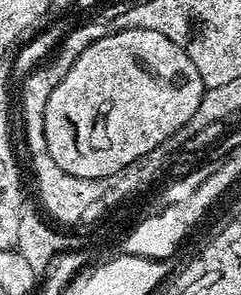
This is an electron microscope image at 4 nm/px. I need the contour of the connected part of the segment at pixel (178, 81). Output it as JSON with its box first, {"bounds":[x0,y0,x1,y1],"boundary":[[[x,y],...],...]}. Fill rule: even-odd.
{"bounds":[44,27,205,177],"boundary":[[[145,27],[115,31],[113,35],[94,41],[90,49],[70,65],[66,77],[58,81],[58,89],[50,93],[44,114],[46,149],[50,149],[54,163],[74,177],[110,177],[110,173],[118,173],[128,160],[138,161],[138,157],[162,145],[170,133],[182,129],[182,125],[194,117],[194,109],[198,109],[198,101],[202,101],[205,90],[198,69],[194,69],[194,61],[190,61],[182,48],[174,45],[163,31]]]}

